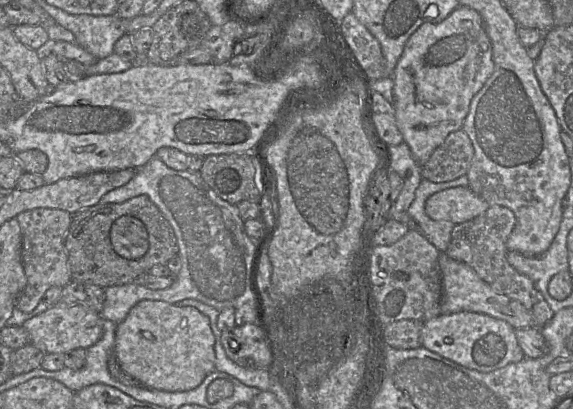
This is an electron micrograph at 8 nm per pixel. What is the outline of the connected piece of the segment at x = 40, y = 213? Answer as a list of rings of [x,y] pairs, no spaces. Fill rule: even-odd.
[[[37,208],[16,216],[22,233],[22,263],[26,286],[16,300],[23,312],[33,311],[52,286],[64,287],[71,282],[65,237],[72,222],[72,214],[60,209]]]

